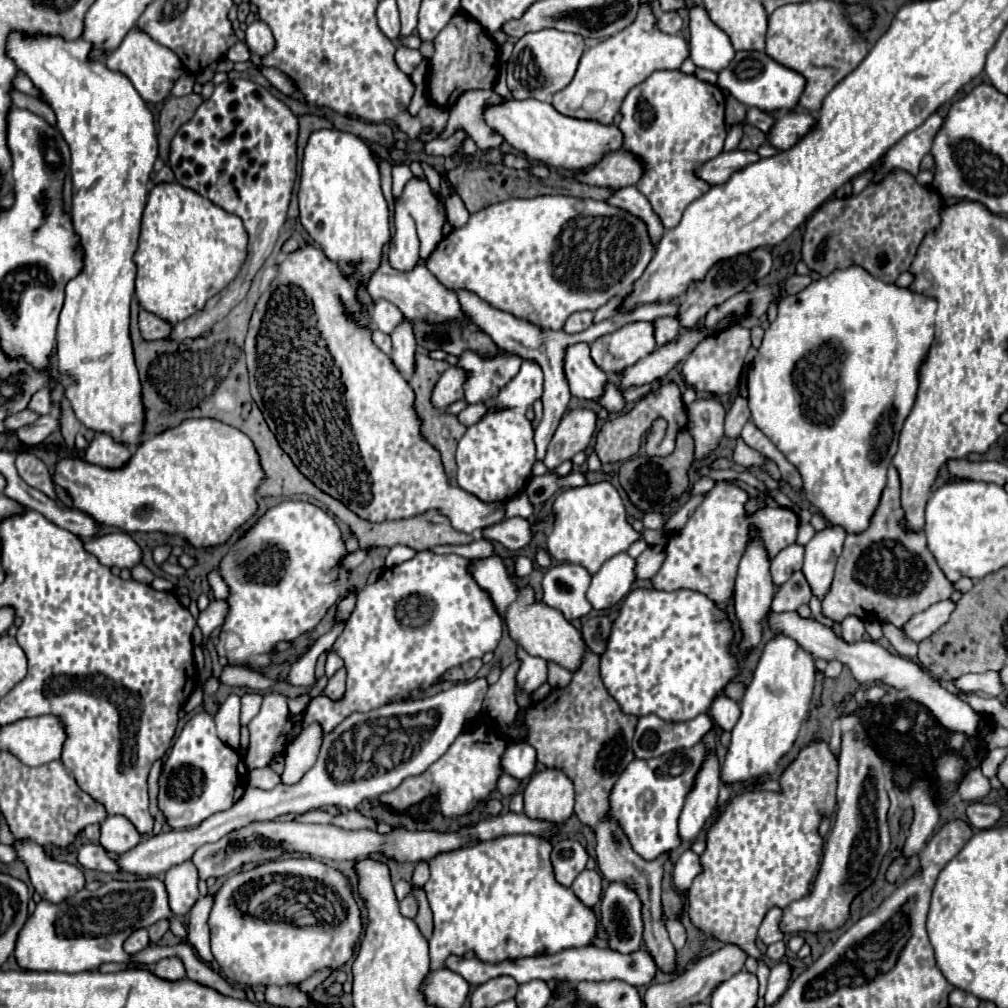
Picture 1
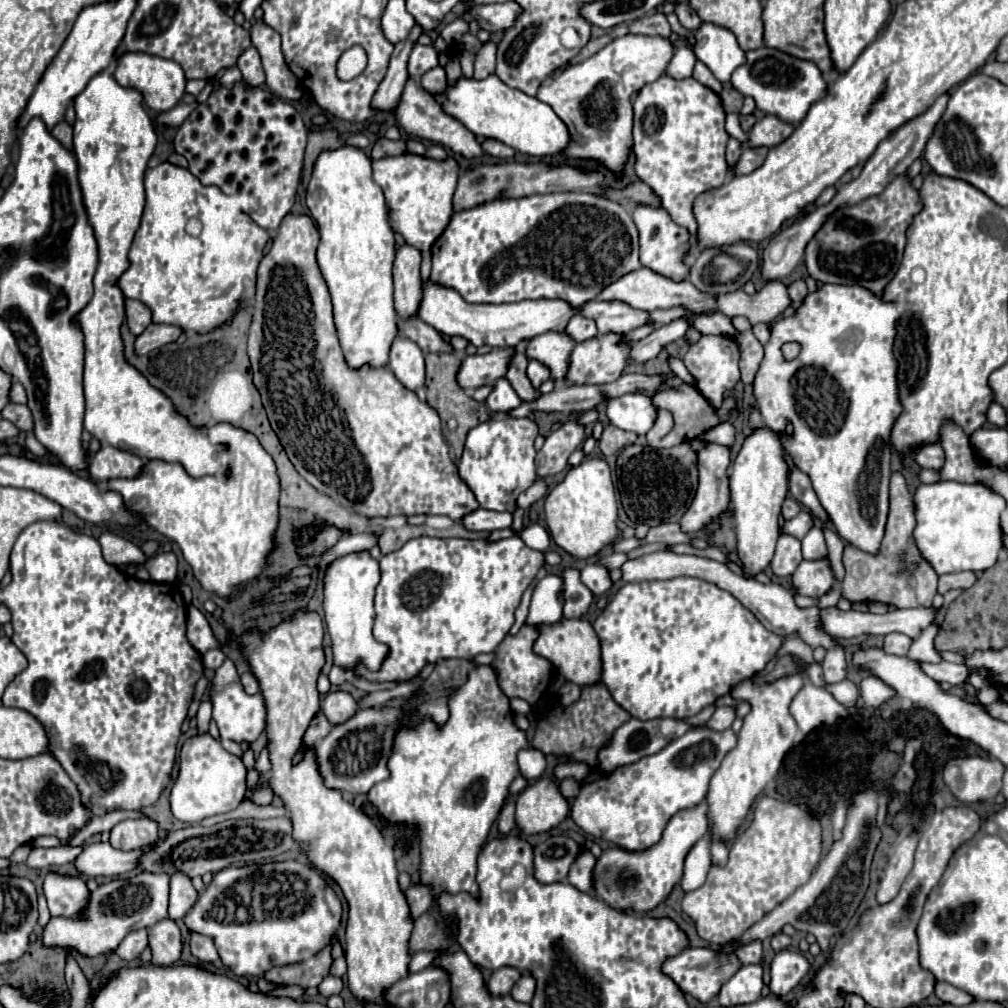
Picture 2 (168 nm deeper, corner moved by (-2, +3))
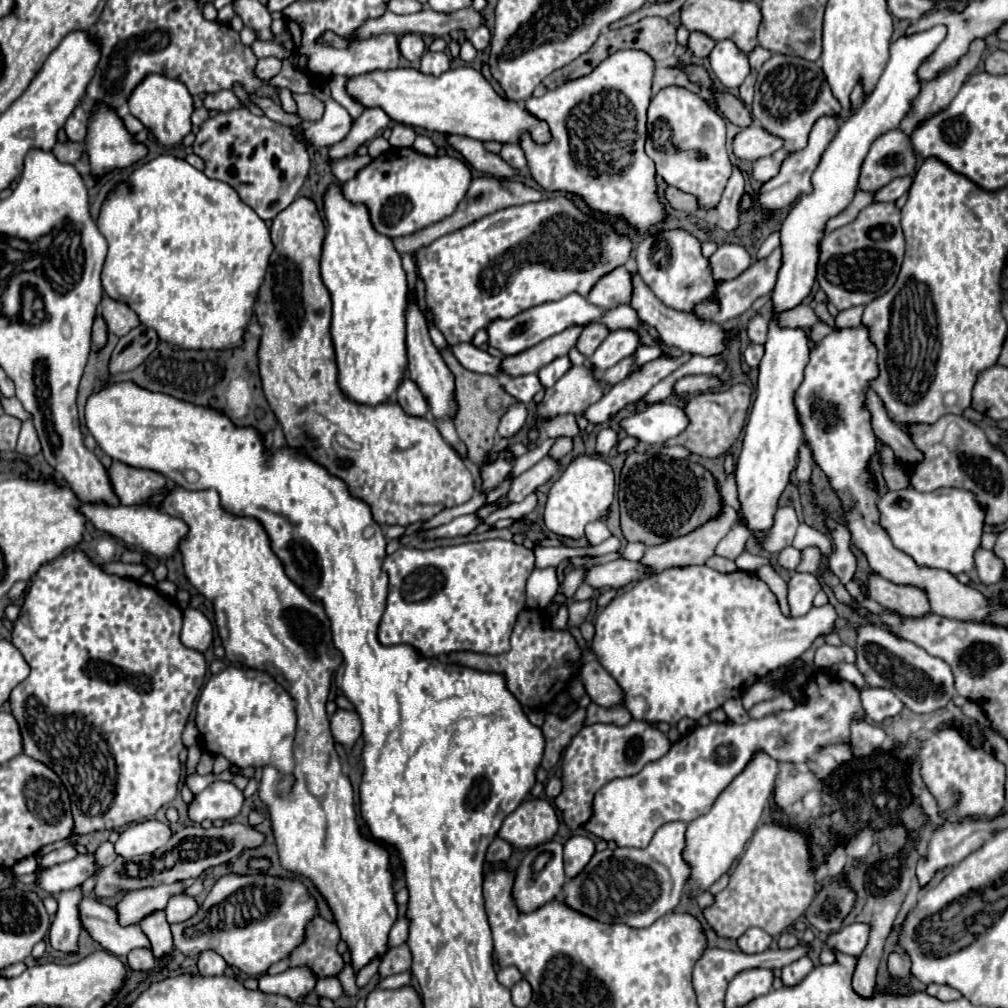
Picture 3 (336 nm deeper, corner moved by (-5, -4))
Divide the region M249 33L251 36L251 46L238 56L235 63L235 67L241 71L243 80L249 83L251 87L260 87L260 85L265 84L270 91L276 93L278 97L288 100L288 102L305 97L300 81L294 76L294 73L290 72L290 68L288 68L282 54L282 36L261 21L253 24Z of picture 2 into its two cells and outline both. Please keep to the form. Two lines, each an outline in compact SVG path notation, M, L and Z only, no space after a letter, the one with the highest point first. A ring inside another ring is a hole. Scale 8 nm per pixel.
M261 21L253 24L249 33L251 46L254 46L260 55L266 76L266 87L288 102L305 97L300 81L290 72L282 54L282 36Z
M254 46L248 47L238 56L235 67L241 71L243 80L249 83L251 87L260 87L266 83L260 55Z

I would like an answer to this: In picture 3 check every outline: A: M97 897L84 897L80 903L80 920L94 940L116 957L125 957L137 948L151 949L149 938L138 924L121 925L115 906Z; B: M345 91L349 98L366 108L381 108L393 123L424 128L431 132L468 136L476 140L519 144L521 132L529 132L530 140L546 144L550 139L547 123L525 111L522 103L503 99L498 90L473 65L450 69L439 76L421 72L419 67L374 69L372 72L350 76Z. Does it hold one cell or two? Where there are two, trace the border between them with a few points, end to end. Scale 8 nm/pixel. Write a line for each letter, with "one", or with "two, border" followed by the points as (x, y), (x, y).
A: one
B: one

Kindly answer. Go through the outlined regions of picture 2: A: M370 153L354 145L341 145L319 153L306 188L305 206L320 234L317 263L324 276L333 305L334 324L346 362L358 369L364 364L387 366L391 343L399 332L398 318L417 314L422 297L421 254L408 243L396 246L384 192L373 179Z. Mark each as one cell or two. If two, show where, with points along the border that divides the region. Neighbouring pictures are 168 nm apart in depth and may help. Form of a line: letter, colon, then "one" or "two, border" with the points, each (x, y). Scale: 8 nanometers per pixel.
A: two, border (396, 246), (391, 273), (392, 301), (398, 317)

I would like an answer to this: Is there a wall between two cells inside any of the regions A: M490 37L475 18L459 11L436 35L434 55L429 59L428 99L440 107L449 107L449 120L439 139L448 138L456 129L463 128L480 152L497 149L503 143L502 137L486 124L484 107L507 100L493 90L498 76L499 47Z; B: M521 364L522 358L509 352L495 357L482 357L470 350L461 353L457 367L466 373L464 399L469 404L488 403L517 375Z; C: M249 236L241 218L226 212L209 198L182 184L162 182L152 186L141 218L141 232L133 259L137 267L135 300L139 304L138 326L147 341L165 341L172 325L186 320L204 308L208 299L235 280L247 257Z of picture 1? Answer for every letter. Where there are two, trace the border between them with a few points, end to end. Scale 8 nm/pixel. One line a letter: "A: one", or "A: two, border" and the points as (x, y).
A: two, border (492, 89), (473, 88), (464, 91), (448, 106)
B: one
C: two, border (139, 309), (146, 309), (171, 325)

